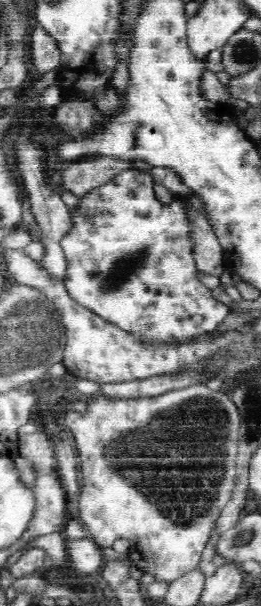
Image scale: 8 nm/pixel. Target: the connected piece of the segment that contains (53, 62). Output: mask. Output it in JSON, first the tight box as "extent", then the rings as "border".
{"extent":[30,25,66,74],"border":[[[41,25],[32,30],[30,51],[33,52],[35,69],[42,74],[65,64],[66,56],[59,48],[56,38]]]}

